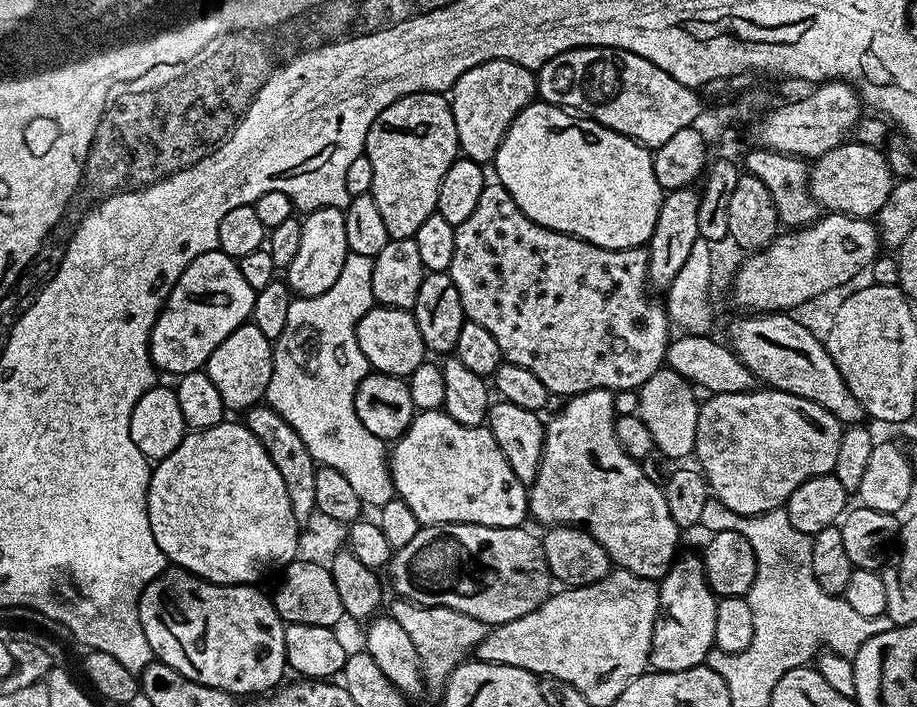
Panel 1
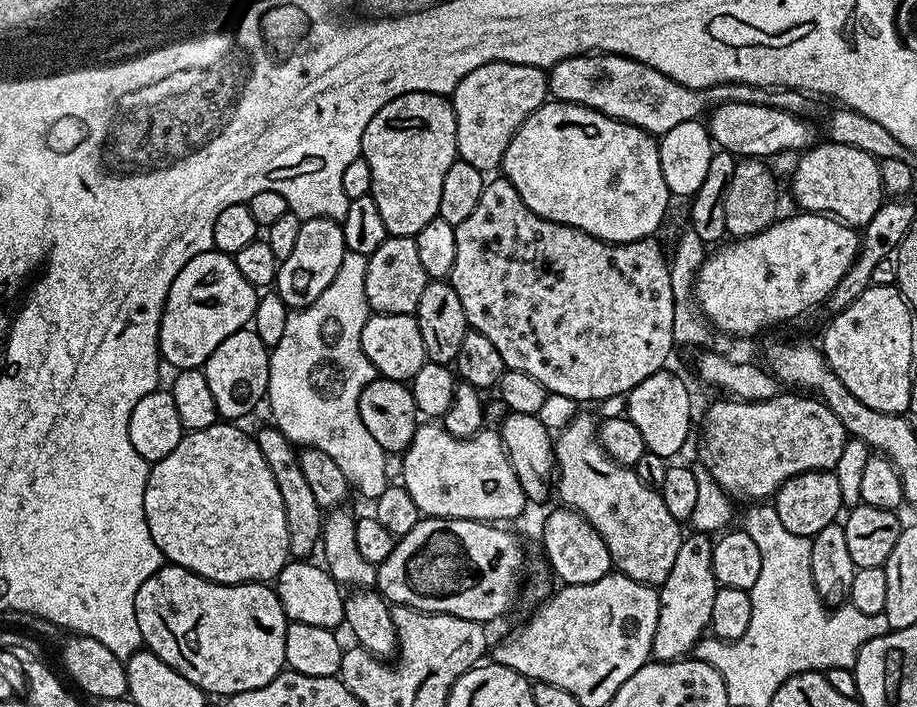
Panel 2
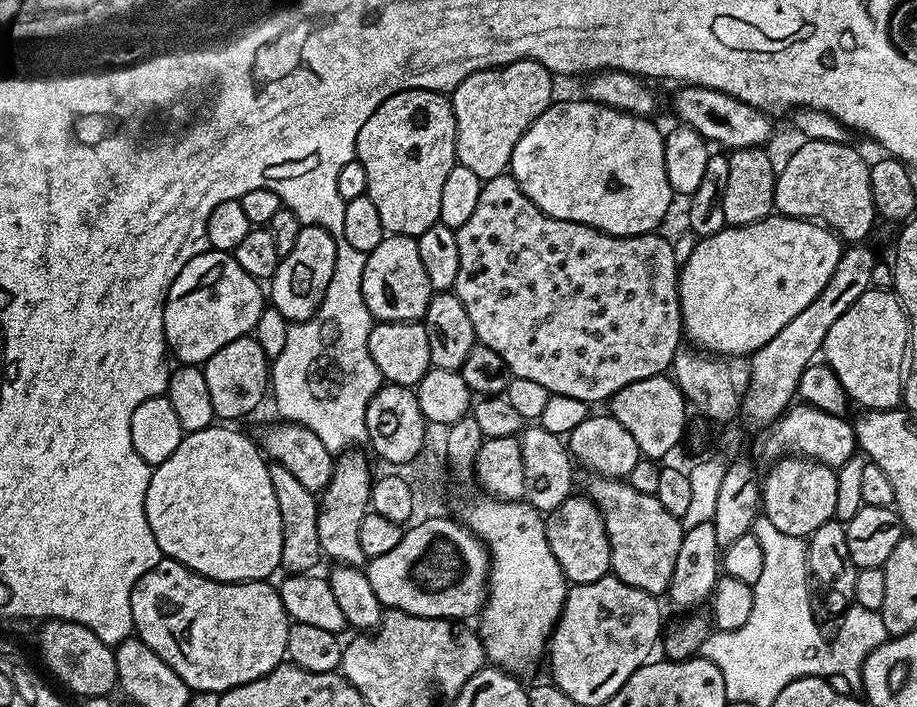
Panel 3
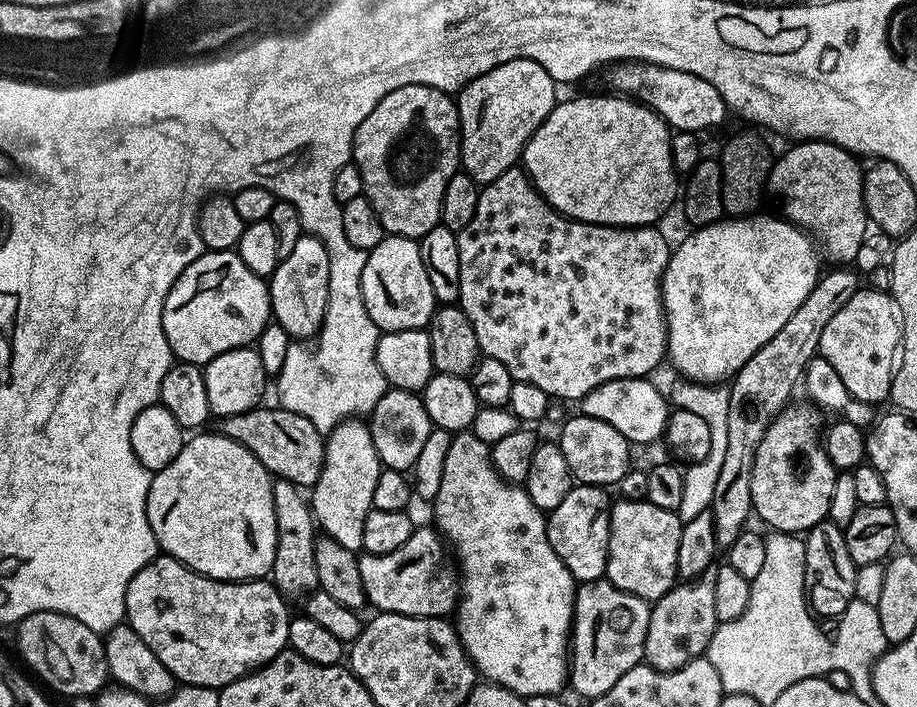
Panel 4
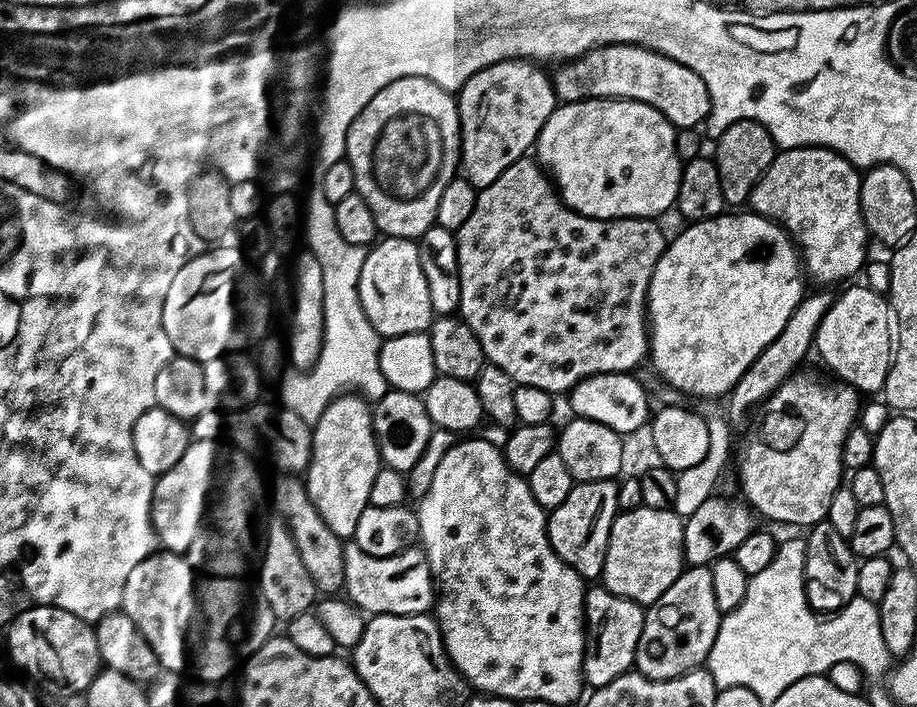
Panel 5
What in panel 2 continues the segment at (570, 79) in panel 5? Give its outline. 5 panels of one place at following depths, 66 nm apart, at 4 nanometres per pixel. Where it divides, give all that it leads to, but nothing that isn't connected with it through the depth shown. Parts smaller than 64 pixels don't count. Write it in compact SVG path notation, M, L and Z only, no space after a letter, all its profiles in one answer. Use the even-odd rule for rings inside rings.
M726 102L707 113L708 132L723 151L737 158L769 158L779 152L803 153L817 143L816 132L803 116L784 113L780 106L771 108L771 103L747 104Z

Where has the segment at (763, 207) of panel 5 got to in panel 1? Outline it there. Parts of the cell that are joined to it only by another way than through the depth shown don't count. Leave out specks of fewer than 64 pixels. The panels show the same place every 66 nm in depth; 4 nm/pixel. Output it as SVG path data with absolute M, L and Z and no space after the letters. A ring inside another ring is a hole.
M845 142L834 150L815 157L808 173L808 185L821 209L844 212L847 216L872 218L882 209L886 198L889 198L894 177L888 165L888 157L880 148Z

